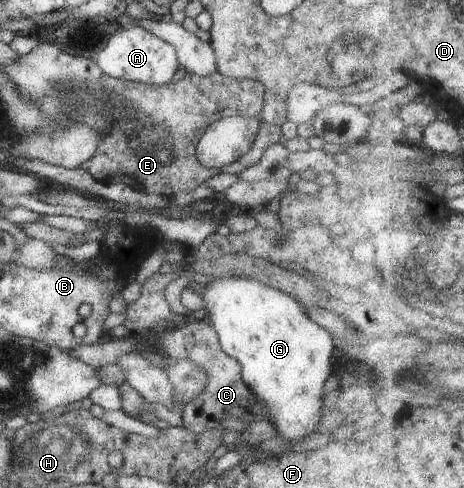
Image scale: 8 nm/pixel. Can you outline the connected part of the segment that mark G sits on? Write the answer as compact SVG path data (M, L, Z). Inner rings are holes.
M221 276L204 285L199 296L203 300L203 310L207 312L205 320L217 333L221 350L239 362L243 382L254 394L257 404L267 412L266 424L273 424L276 436L289 442L300 441L314 431L321 432L318 424L324 414L321 411L322 391L325 380L332 373L329 362L333 350L332 335L317 326L292 296L256 280Z

